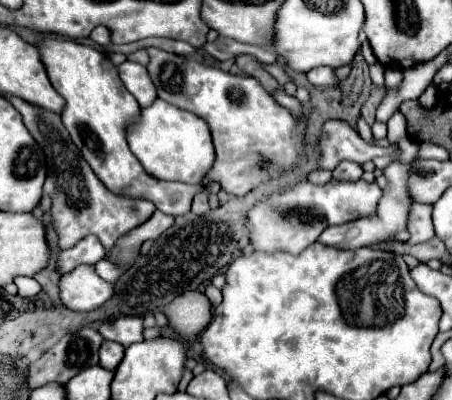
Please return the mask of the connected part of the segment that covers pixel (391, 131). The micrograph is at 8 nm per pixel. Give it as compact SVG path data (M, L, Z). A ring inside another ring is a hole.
M396 111L390 119L388 119L388 139L390 143L398 143L398 139L402 135L406 135L406 121L404 121L404 115L400 111Z

